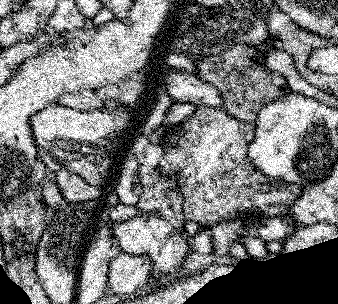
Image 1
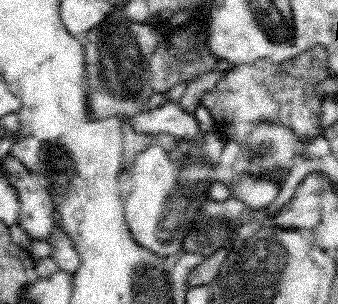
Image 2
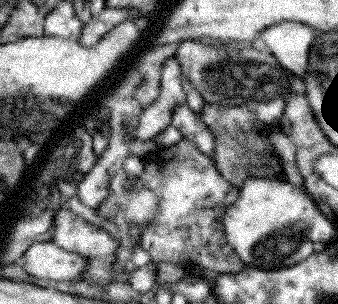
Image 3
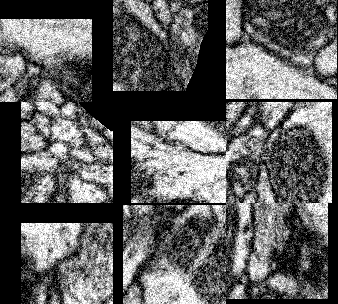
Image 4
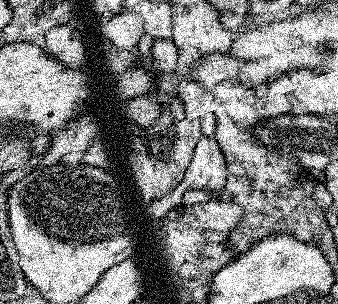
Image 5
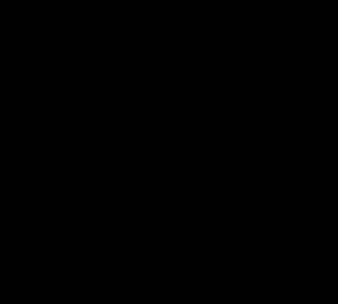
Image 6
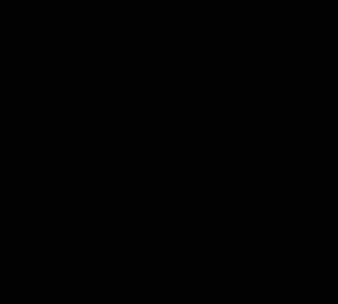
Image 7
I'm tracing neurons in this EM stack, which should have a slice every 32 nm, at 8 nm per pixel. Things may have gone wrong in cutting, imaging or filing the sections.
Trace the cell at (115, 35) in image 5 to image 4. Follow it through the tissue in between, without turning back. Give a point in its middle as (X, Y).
(48, 94)

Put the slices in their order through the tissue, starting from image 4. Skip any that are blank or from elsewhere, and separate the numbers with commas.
4, 2, 3, 1, 5

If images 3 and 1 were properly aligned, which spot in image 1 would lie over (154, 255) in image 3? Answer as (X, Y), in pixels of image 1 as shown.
(200, 218)

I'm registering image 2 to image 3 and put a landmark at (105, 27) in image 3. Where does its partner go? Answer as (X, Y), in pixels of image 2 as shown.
(66, 239)

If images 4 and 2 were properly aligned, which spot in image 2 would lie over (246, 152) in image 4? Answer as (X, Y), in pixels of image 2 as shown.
(233, 222)

